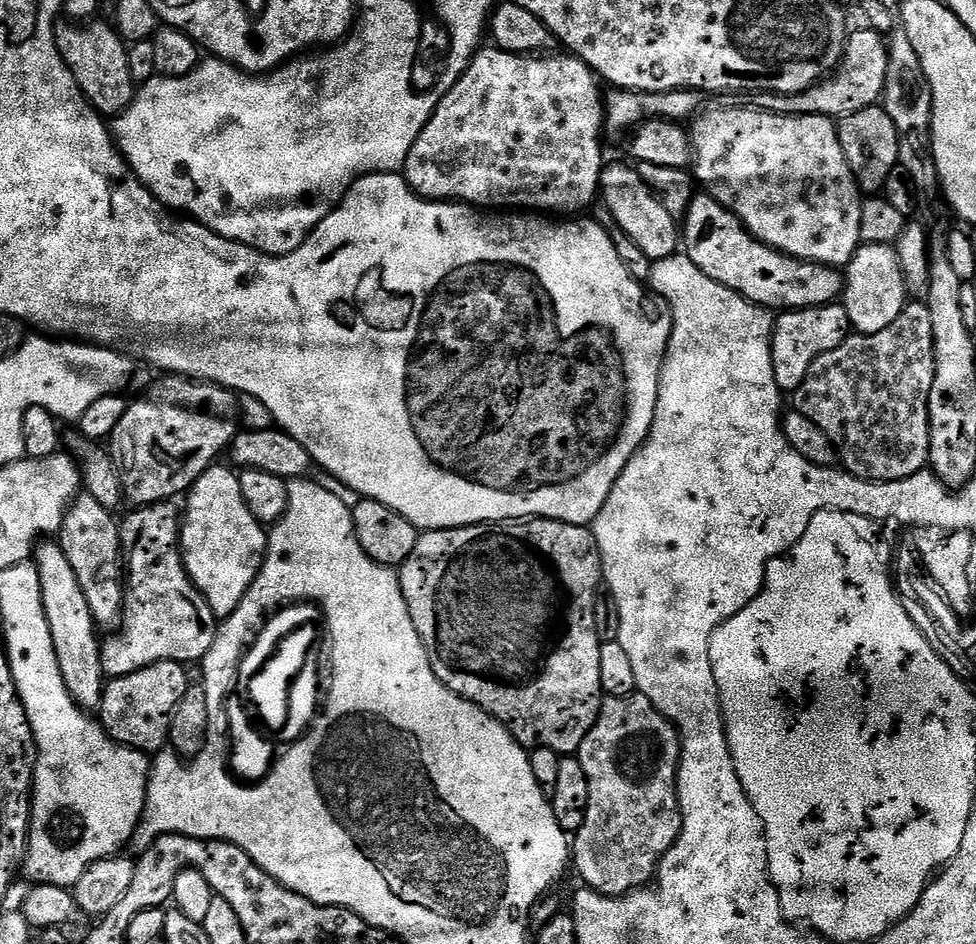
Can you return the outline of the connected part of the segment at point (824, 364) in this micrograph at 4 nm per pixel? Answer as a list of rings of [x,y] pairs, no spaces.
[[[908,302],[905,303],[902,314],[898,314],[898,318],[894,318],[894,322],[890,322],[890,326],[886,326],[886,330],[878,330],[878,334],[866,334],[865,336],[850,334],[842,342],[842,346],[819,356],[814,362],[814,366],[810,366],[802,386],[798,386],[796,391],[791,393],[790,400],[792,400],[791,407],[795,412],[806,414],[806,418],[810,418],[810,422],[814,422],[814,426],[818,426],[818,430],[822,430],[822,434],[826,434],[826,438],[830,438],[830,442],[836,448],[843,471],[860,480],[901,480],[910,478],[929,467],[930,410],[928,409],[928,399],[930,398],[930,386],[934,386],[934,325],[930,322],[930,310],[927,303]]]

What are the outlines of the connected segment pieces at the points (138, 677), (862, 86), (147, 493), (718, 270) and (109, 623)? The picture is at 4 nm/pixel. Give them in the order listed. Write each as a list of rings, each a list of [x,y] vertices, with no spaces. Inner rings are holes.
[[[173,660],[154,662],[134,674],[113,676],[105,683],[98,709],[98,723],[113,740],[145,754],[155,754],[168,744],[168,727],[174,706],[182,702],[190,677],[185,665]],[[100,715],[100,716],[99,716]]]
[[[864,26],[861,32],[853,31],[844,45],[844,59],[840,61],[840,67],[827,78],[807,88],[805,92],[799,92],[793,96],[777,96],[775,92],[762,92],[758,96],[758,104],[765,112],[776,112],[779,116],[827,116],[839,118],[855,114],[858,110],[875,108],[881,103],[886,86],[886,70],[888,69],[888,46],[883,35]]]
[[[164,374],[141,400],[132,400],[122,422],[110,437],[111,459],[116,461],[121,476],[123,499],[132,506],[151,506],[175,501],[194,486],[196,479],[217,463],[216,455],[227,449],[242,424],[237,393],[209,380],[192,380],[189,376]]]
[[[707,194],[697,195],[682,217],[682,248],[690,262],[694,262],[694,266],[698,266],[702,274],[706,274],[706,278],[714,278],[714,282],[718,282],[722,288],[734,290],[750,303],[761,304],[769,310],[820,308],[824,304],[839,301],[844,290],[844,278],[837,269],[829,268],[826,264],[811,264],[808,260],[787,256],[777,248],[771,248],[760,240],[755,240],[730,209],[722,207],[714,197]]]
[[[81,494],[68,505],[68,512],[58,533],[58,543],[74,566],[74,574],[82,585],[82,594],[90,606],[90,614],[101,629],[112,630],[124,615],[126,565],[122,559],[120,524],[106,506],[87,494]]]

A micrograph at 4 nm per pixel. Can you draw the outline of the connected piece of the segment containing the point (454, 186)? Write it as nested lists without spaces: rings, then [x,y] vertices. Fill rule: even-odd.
[[[484,46],[477,51],[476,55],[472,57],[472,61],[468,64],[468,69],[460,76],[457,76],[454,86],[447,89],[441,95],[438,106],[432,112],[430,122],[426,122],[426,126],[422,130],[422,134],[418,134],[418,138],[414,142],[414,146],[410,150],[410,154],[406,158],[402,169],[402,175],[411,186],[413,192],[417,196],[423,196],[426,200],[438,200],[441,202],[459,202],[465,206],[471,206],[477,210],[531,210],[536,214],[580,214],[585,210],[591,209],[597,203],[598,193],[600,190],[600,174],[606,167],[606,159],[604,160],[604,148],[600,145],[600,132],[602,136],[602,129],[604,128],[604,106],[602,103],[602,91],[600,92],[601,85],[598,83],[598,77],[583,60],[571,54],[563,54],[564,56],[544,56],[548,54],[521,54],[519,52],[504,52],[501,48],[495,46]]]

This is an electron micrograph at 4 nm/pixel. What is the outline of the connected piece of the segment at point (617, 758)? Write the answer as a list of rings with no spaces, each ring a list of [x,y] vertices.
[[[639,694],[630,696],[610,696],[601,703],[600,712],[596,716],[594,726],[586,734],[580,747],[578,758],[582,762],[582,770],[586,770],[586,782],[589,786],[589,802],[586,806],[586,818],[582,826],[570,840],[570,864],[576,867],[580,880],[585,889],[598,892],[602,896],[624,896],[628,892],[635,892],[637,888],[653,883],[656,867],[660,859],[670,850],[680,833],[680,803],[676,797],[676,775],[680,769],[680,734],[674,725],[666,719],[650,702],[650,698]]]

